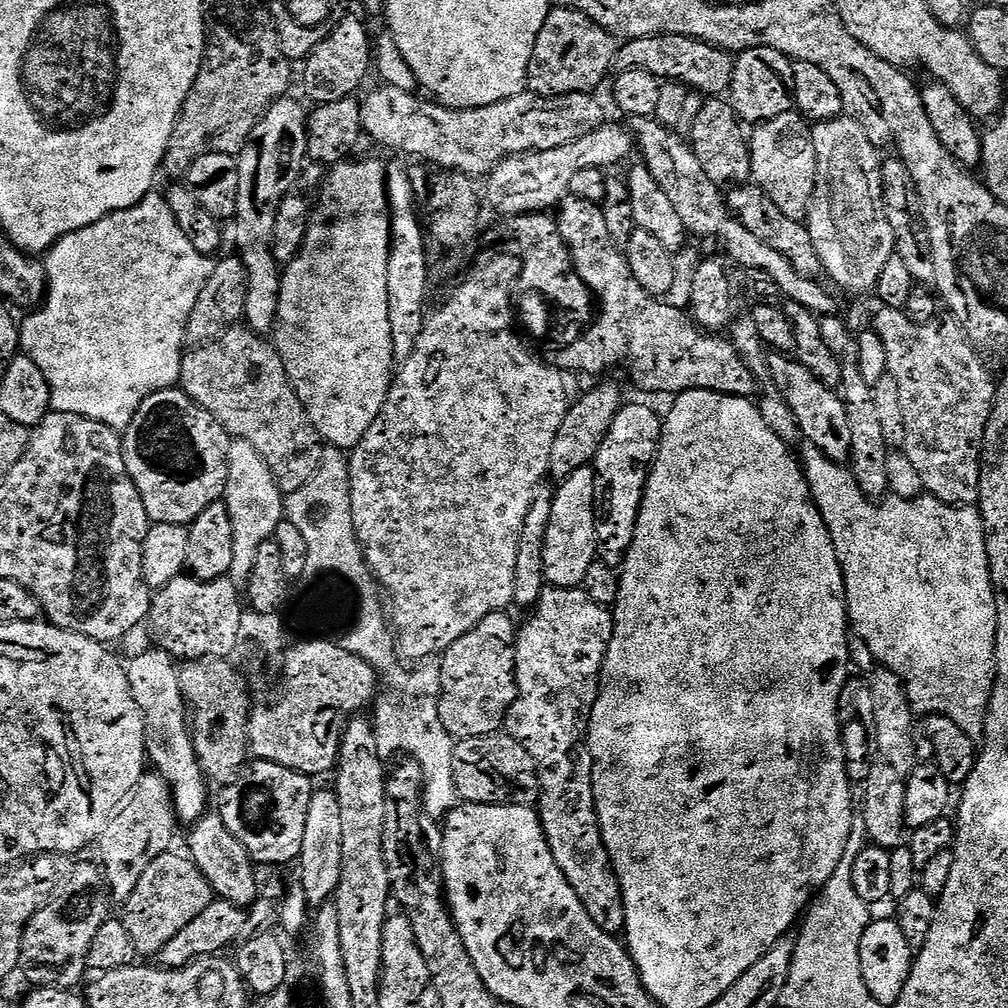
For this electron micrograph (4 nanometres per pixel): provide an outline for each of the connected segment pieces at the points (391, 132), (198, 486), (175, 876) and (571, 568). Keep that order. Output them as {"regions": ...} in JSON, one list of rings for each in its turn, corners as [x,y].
{"regions":[[[[379,86],[368,97],[363,97],[360,106],[360,126],[365,137],[368,136],[376,144],[381,144],[384,148],[389,148],[392,152],[401,152],[404,156],[413,156],[416,160],[425,160],[428,164],[437,164],[437,169],[451,170],[454,172],[464,172],[470,178],[487,177],[488,173],[502,163],[503,160],[510,156],[525,156],[527,152],[545,152],[546,150],[558,150],[558,146],[566,146],[570,142],[574,142],[578,138],[582,138],[586,134],[590,134],[595,128],[601,127],[605,123],[604,108],[595,100],[595,95],[586,92],[575,92],[574,94],[566,94],[565,96],[537,96],[535,94],[521,94],[519,96],[511,96],[502,102],[494,102],[490,106],[478,106],[477,108],[448,108],[445,104],[433,102],[431,99],[425,98],[423,95],[416,96],[415,91],[407,92],[406,90],[398,90],[387,86]]],[[[179,387],[164,388],[161,392],[150,394],[138,406],[134,418],[128,428],[122,432],[122,451],[124,454],[124,470],[129,478],[132,479],[132,485],[136,488],[136,495],[142,498],[146,506],[146,514],[152,524],[183,524],[190,526],[199,516],[201,516],[211,504],[217,503],[223,497],[224,486],[228,482],[228,445],[230,437],[220,423],[213,418],[206,410],[202,410],[195,404],[187,394]]],[[[169,850],[164,855],[154,858],[150,866],[138,878],[138,886],[134,886],[134,894],[122,905],[122,919],[130,938],[134,942],[137,953],[141,957],[155,957],[182,930],[190,926],[206,906],[210,906],[214,893],[210,882],[200,873],[198,866],[187,855],[175,856]]],[[[591,467],[559,481],[544,535],[544,579],[554,588],[580,588],[596,555],[596,478]]]]}

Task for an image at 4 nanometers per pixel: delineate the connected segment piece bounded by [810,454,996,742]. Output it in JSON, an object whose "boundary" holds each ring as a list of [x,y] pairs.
{"boundary":[[[819,454],[813,457],[812,472],[810,468],[810,495],[816,511],[828,528],[836,560],[844,575],[844,593],[848,603],[848,622],[851,631],[855,635],[856,632],[860,635],[861,642],[872,651],[876,662],[889,668],[903,680],[904,691],[908,693],[908,703],[912,705],[913,713],[945,716],[958,722],[958,726],[966,730],[970,739],[977,742],[983,741],[984,719],[992,697],[992,687],[996,684],[996,595],[992,589],[986,554],[986,534],[979,507],[943,504],[938,498],[927,494],[916,496],[912,500],[884,498],[877,503],[875,499],[865,496],[864,491],[856,485],[855,476],[847,467],[834,464]]]}

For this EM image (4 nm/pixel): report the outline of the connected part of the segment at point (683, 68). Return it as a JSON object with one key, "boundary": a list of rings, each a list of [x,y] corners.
{"boundary":[[[647,36],[637,40],[625,40],[616,49],[614,64],[620,72],[626,70],[646,70],[654,74],[657,78],[664,77],[672,82],[679,82],[689,89],[697,88],[700,92],[705,92],[705,97],[716,98],[727,93],[728,77],[732,74],[733,57],[721,48],[712,48],[709,44],[704,44],[701,40],[686,38],[685,36]]]}

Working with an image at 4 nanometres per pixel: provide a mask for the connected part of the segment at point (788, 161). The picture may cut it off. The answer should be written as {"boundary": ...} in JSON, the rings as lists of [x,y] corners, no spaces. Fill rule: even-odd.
{"boundary":[[[793,110],[782,114],[778,118],[768,120],[751,133],[750,147],[752,150],[752,180],[767,194],[778,206],[778,210],[794,220],[803,221],[808,214],[808,203],[812,201],[814,194],[814,182],[816,181],[816,155],[812,146],[812,133],[810,124],[799,112]]]}

